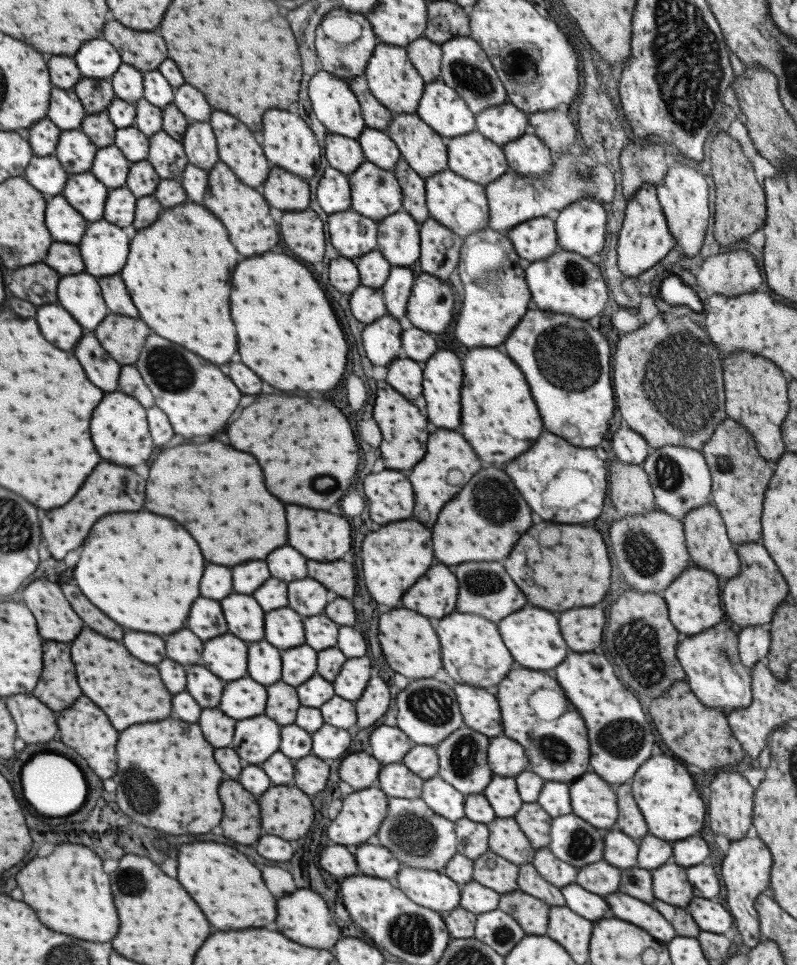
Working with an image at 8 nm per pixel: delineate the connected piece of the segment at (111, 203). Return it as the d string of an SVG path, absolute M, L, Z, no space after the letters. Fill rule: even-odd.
M124 186L108 189L102 219L127 230L133 221L135 205L135 196Z

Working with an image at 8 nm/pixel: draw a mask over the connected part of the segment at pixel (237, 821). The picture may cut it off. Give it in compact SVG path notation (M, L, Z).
M223 780L219 784L219 800L223 804L223 818L219 824L223 836L239 844L255 842L259 838L259 808L255 798L237 782Z

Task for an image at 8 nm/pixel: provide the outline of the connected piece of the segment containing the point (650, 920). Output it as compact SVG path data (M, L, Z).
M619 892L609 894L603 900L607 900L607 906L611 908L615 918L643 928L655 940L669 942L675 936L674 928L671 928L669 922L663 920L651 906L647 906L647 904L643 904L631 896L619 894Z

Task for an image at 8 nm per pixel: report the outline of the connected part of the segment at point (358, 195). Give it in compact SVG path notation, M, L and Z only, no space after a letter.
M363 161L355 172L347 174L350 188L350 208L378 222L401 210L401 188L394 173Z

